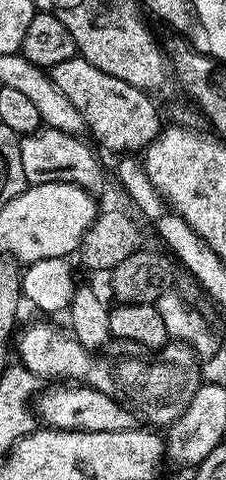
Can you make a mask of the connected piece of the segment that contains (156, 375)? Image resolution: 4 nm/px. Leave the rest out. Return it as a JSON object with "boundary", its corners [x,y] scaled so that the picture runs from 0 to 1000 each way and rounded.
{"boundary":[[[168,671],[88,696],[75,698],[80,708],[71,704],[80,738],[97,744],[88,754],[137,779],[186,792],[305,792],[460,817],[482,829],[518,829],[588,854],[615,873],[650,871],[668,879],[650,881],[681,892],[735,892],[774,879],[814,850],[832,850],[885,802],[863,731],[805,708],[739,710],[712,727],[668,735],[681,738],[668,746],[642,746],[628,738],[403,735],[341,704],[305,694],[270,696],[248,681],[217,679],[204,671]]]}

